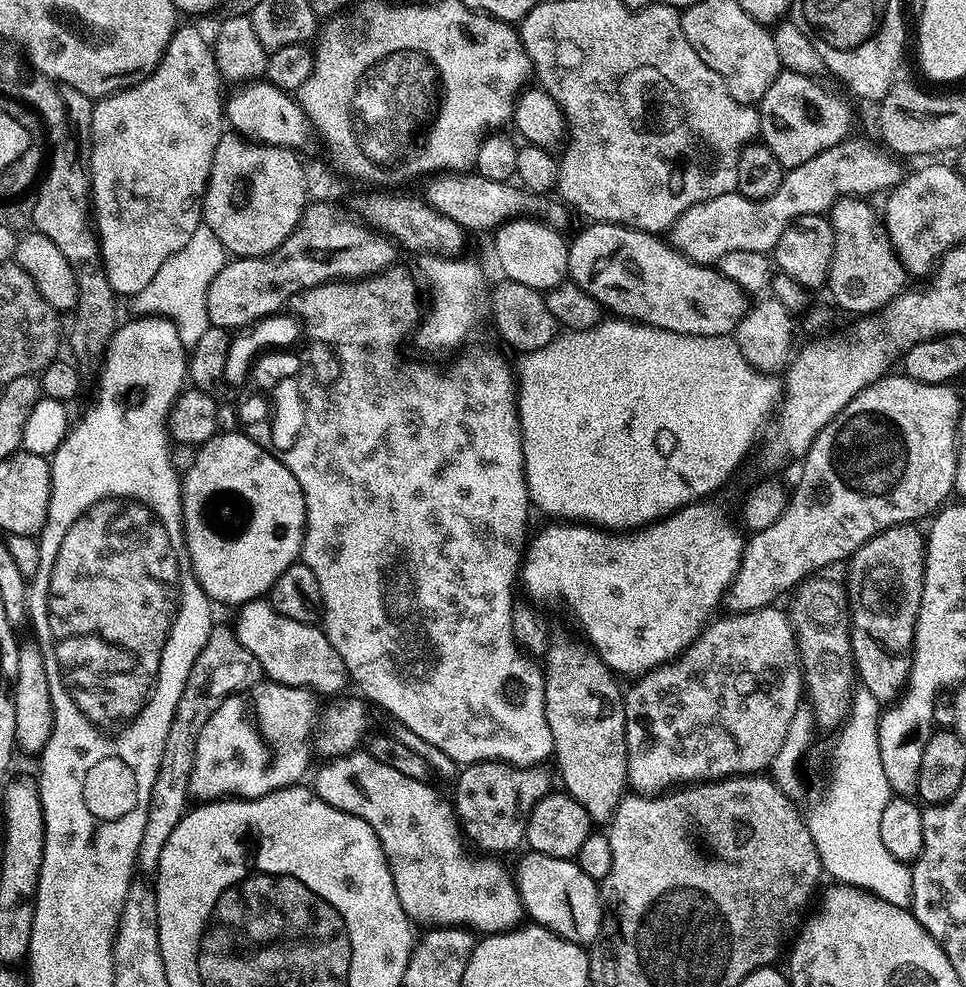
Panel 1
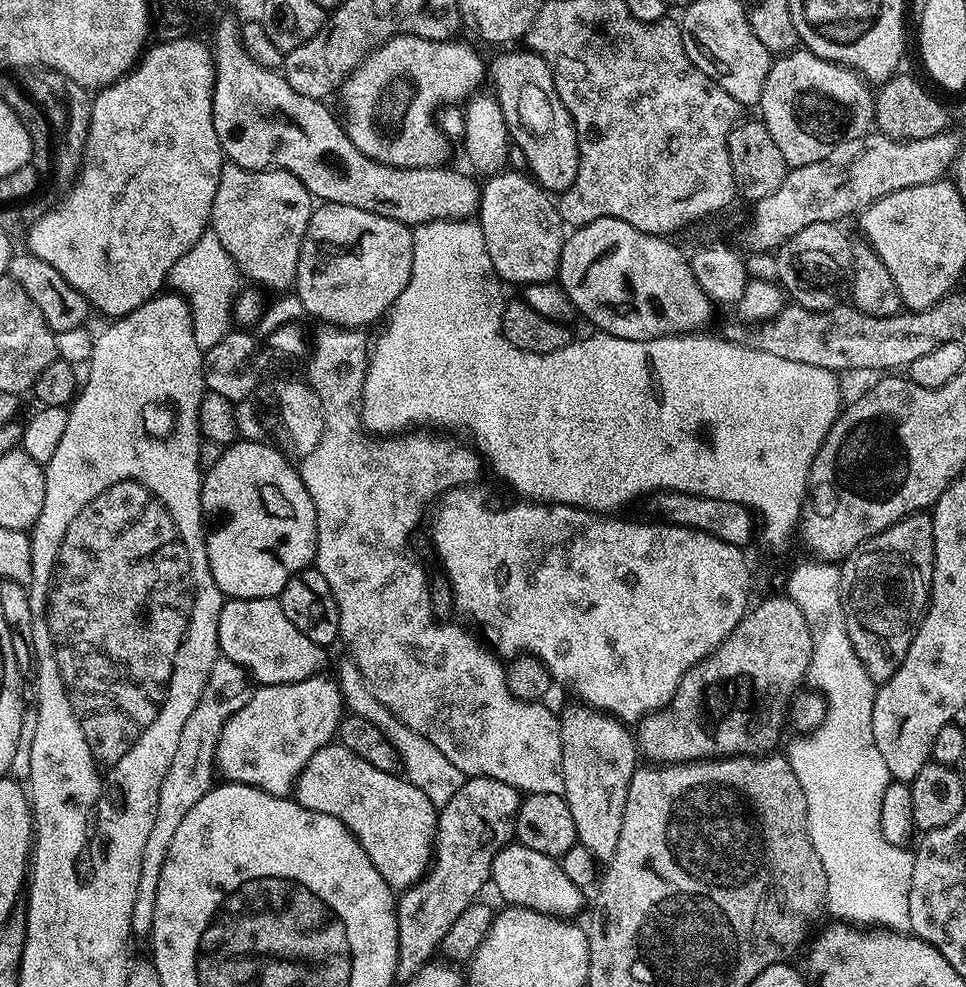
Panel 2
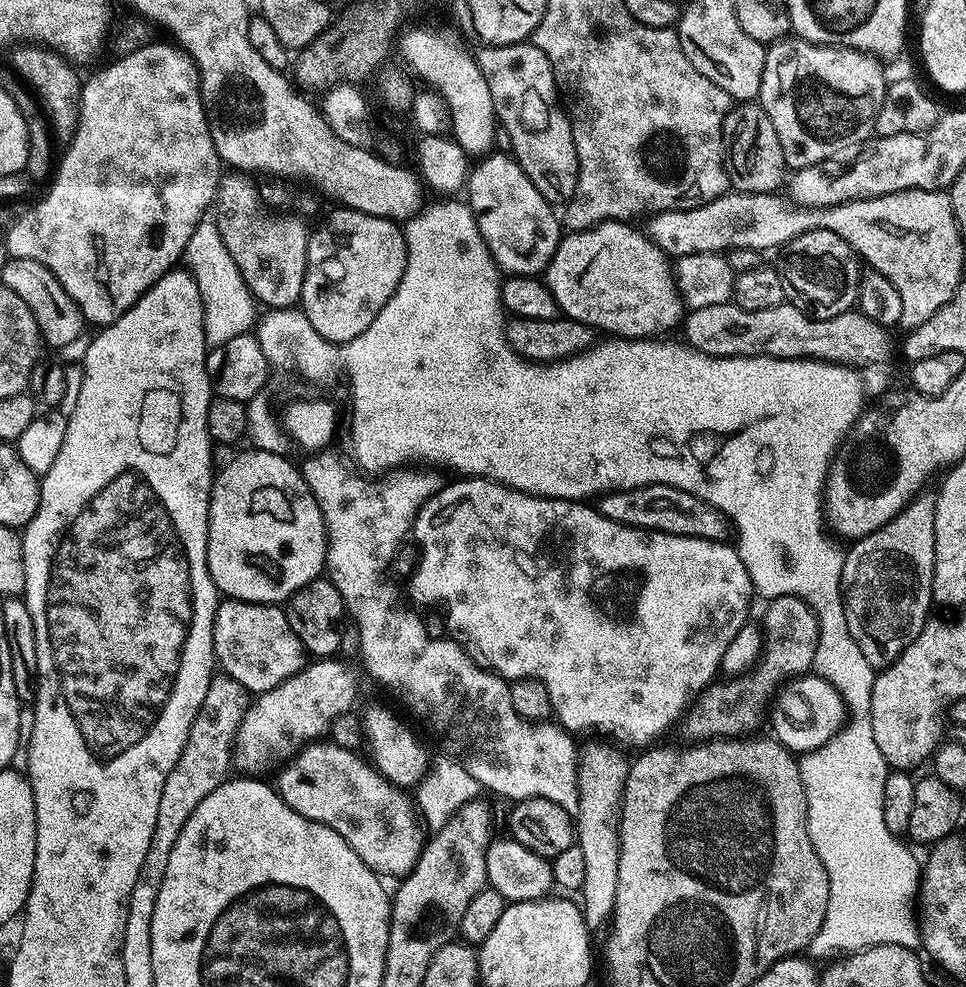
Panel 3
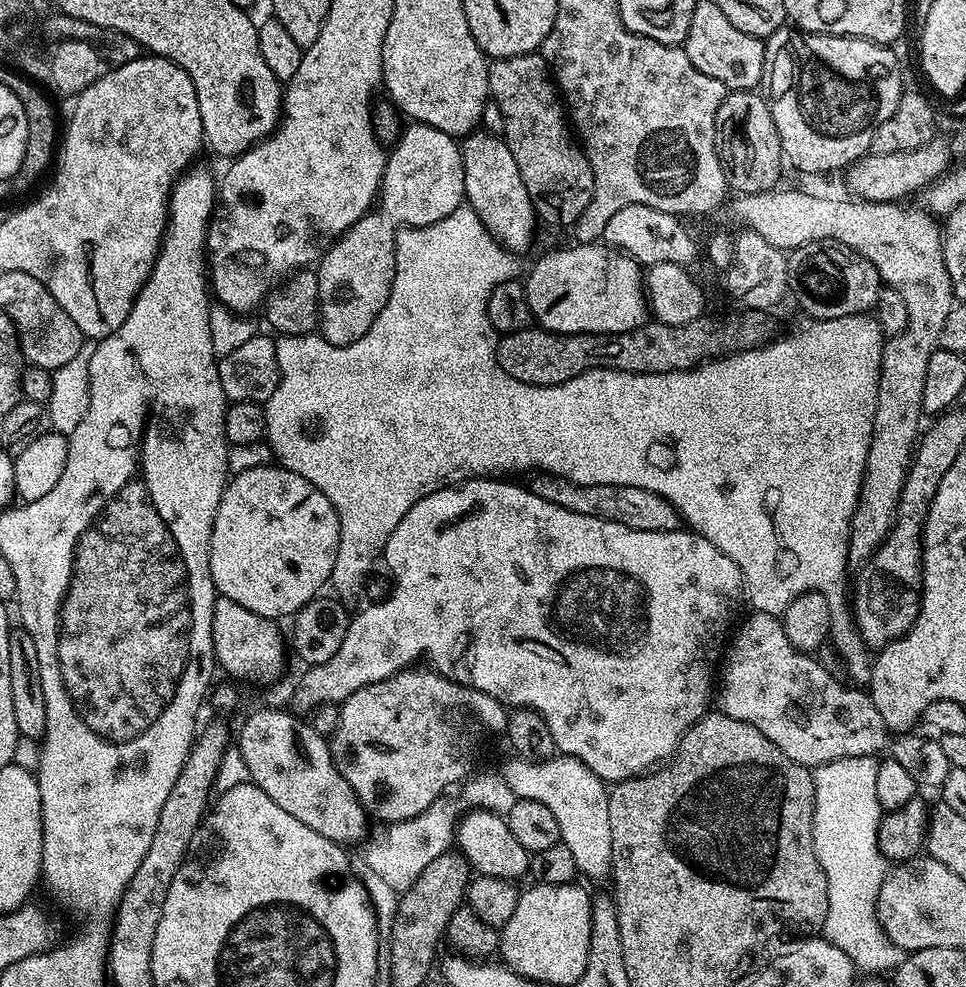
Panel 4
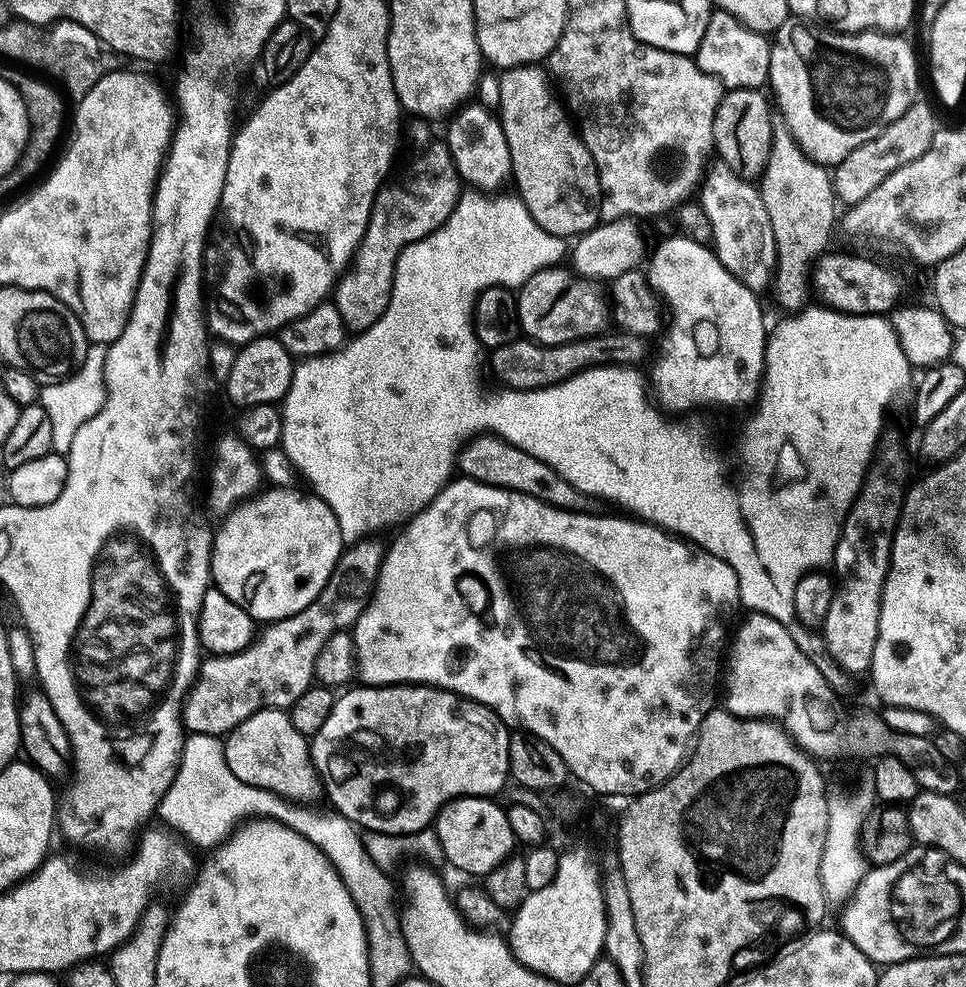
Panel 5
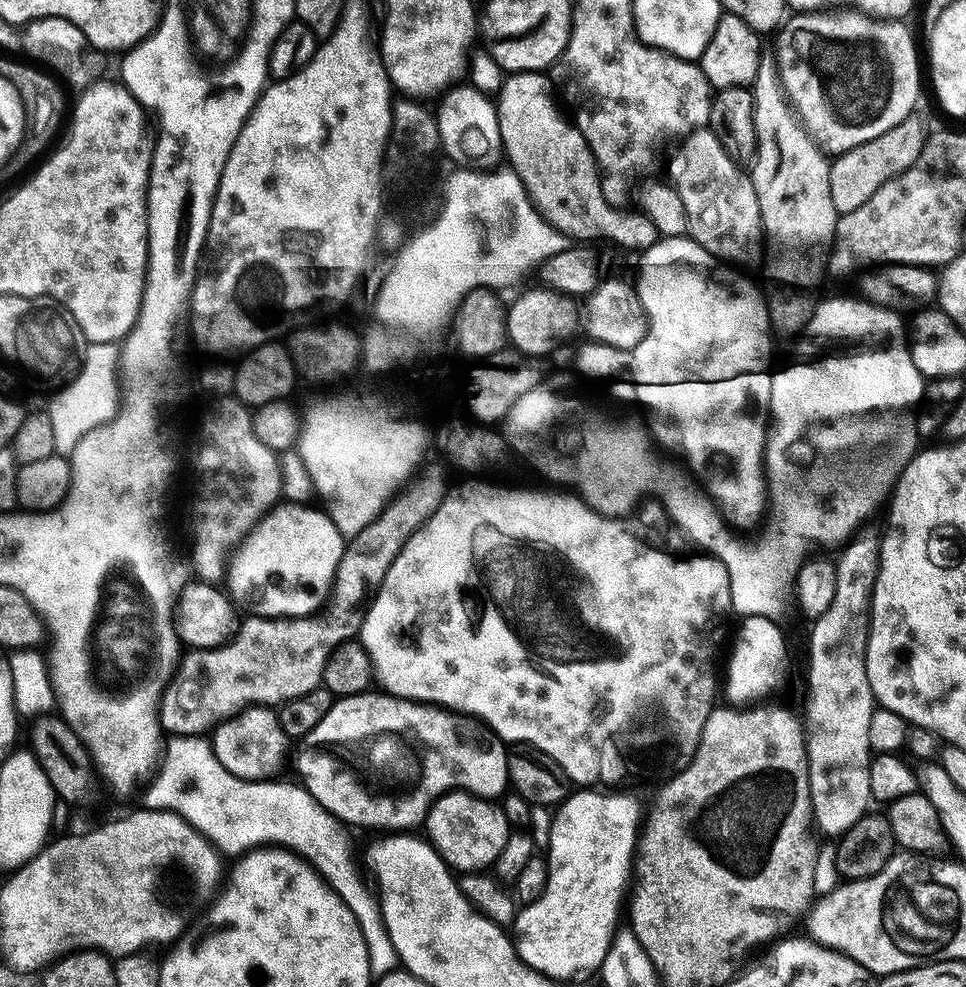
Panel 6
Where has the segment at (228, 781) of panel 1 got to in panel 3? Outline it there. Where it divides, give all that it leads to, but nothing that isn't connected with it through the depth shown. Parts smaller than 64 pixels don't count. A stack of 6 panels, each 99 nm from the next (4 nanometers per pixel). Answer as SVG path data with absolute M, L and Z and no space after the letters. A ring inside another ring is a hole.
M316 658L305 663L298 674L286 678L286 682L274 686L274 690L259 693L249 703L236 735L235 767L240 767L244 774L255 773L252 771L262 767L271 758L272 752L288 748L291 744L300 746L305 742L319 741L338 714L353 711L356 676L348 664L351 663L340 658Z

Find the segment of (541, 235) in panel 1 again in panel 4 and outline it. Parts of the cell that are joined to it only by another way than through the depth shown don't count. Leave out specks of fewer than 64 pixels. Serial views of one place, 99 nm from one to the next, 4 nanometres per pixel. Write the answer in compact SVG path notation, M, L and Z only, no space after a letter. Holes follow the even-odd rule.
M477 130L463 137L460 153L464 167L463 199L467 207L478 214L482 226L486 226L489 234L509 252L521 254L526 251L536 236L538 215L507 142L499 135Z

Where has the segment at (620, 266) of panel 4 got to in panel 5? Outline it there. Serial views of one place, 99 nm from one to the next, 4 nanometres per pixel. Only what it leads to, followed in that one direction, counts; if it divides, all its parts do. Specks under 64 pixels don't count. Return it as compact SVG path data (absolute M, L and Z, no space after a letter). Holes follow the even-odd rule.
M544 268L519 285L516 301L520 331L538 344L565 344L581 340L583 336L601 335L609 327L609 297L605 293L603 296L592 280L581 278L575 271L565 268Z

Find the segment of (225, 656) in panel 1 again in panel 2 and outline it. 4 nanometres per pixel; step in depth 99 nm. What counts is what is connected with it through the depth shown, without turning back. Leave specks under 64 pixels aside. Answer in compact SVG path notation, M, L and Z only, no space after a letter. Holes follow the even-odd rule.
M217 658L210 670L210 678L202 690L202 698L198 698L198 706L194 706L194 714L190 714L190 718L186 718L182 726L182 735L178 738L178 750L170 762L170 770L166 778L162 778L162 786L158 794L158 810L154 810L154 826L146 838L145 848L142 849L142 875L138 878L138 894L134 898L132 915L132 930L137 937L147 937L152 931L158 878L162 878L166 850L170 850L170 842L178 831L178 825L214 786L212 776L214 777L216 772L216 751L222 730L230 717L238 714L242 706L246 706L253 691L246 668L229 660Z

